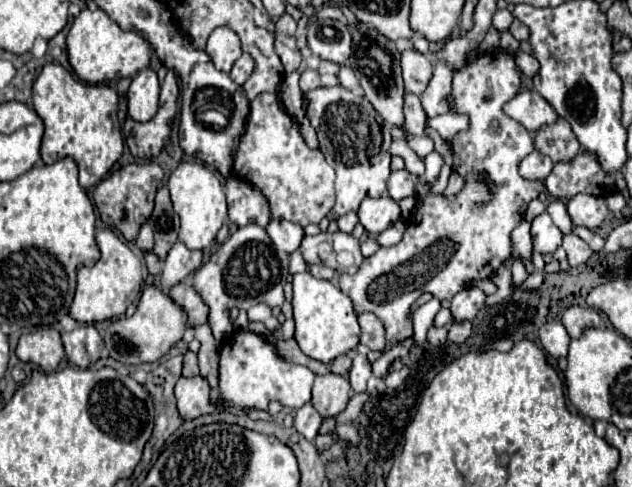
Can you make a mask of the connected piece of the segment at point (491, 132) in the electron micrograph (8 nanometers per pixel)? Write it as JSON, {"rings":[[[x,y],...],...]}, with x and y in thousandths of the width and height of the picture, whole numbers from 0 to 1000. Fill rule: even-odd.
{"rings":[[[801,109],[756,113],[737,138],[722,146],[715,179],[715,224],[744,240],[744,265],[718,277],[718,285],[712,290],[718,314],[718,351],[737,368],[734,388],[715,405],[684,398],[668,407],[661,417],[658,441],[652,441],[652,450],[642,462],[633,499],[620,507],[601,507],[589,528],[579,528],[563,565],[538,565],[538,593],[557,614],[560,639],[566,647],[592,643],[608,663],[611,696],[617,700],[617,708],[627,708],[652,688],[649,639],[668,602],[680,602],[684,610],[703,618],[715,614],[725,598],[731,598],[744,573],[778,569],[778,561],[797,540],[797,532],[807,528],[810,470],[829,450],[835,417],[845,405],[851,405],[851,396],[861,388],[858,372],[835,372],[820,355],[823,331],[845,310],[842,281],[826,257],[820,257],[820,248],[794,232],[794,216],[807,207],[823,183],[823,150],[813,129],[813,117]],[[696,499],[712,503],[712,515],[718,520],[709,528],[709,520],[699,524],[693,515],[684,515],[684,507],[699,507]]]}

